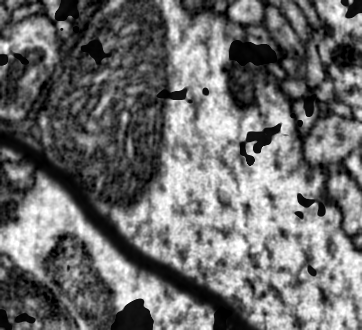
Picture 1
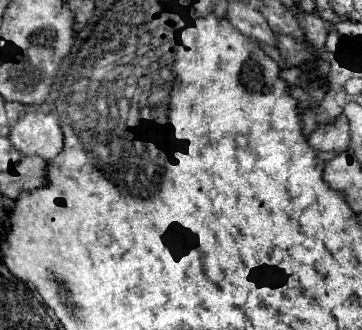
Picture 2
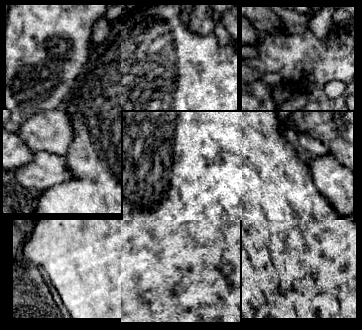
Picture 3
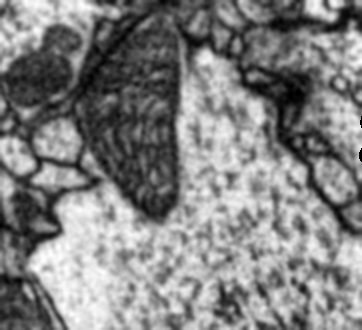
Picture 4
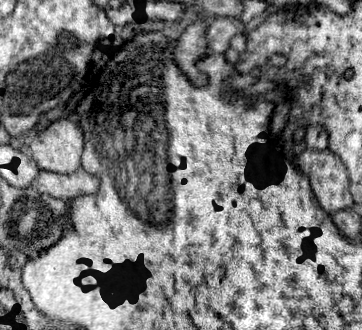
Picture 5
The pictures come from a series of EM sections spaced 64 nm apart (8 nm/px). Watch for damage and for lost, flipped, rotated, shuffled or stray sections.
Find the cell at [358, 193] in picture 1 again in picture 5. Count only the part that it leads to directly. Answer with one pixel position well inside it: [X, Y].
[329, 183]

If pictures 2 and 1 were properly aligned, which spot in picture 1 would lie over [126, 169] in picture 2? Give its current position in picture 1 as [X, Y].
[118, 186]

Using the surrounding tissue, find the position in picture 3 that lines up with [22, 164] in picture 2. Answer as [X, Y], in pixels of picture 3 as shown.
[28, 159]

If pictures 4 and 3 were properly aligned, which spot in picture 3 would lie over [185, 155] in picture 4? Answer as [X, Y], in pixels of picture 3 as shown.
[184, 149]

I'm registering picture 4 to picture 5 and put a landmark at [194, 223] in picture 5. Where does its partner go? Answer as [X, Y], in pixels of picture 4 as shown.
[197, 226]

